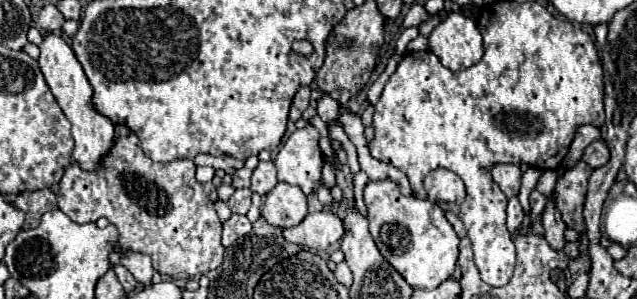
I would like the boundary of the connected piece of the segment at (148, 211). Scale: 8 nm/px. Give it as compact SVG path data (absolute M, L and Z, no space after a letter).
M131 132L125 138L117 138L111 152L103 158L103 168L97 172L85 172L77 162L71 162L65 170L61 182L59 208L75 222L97 222L101 216L109 218L119 230L119 244L127 250L143 252L151 256L153 268L171 278L195 278L215 270L223 262L225 248L221 246L221 220L213 208L213 202L203 190L203 184L195 180L193 160L175 160L175 162L153 162L141 150L139 138Z

